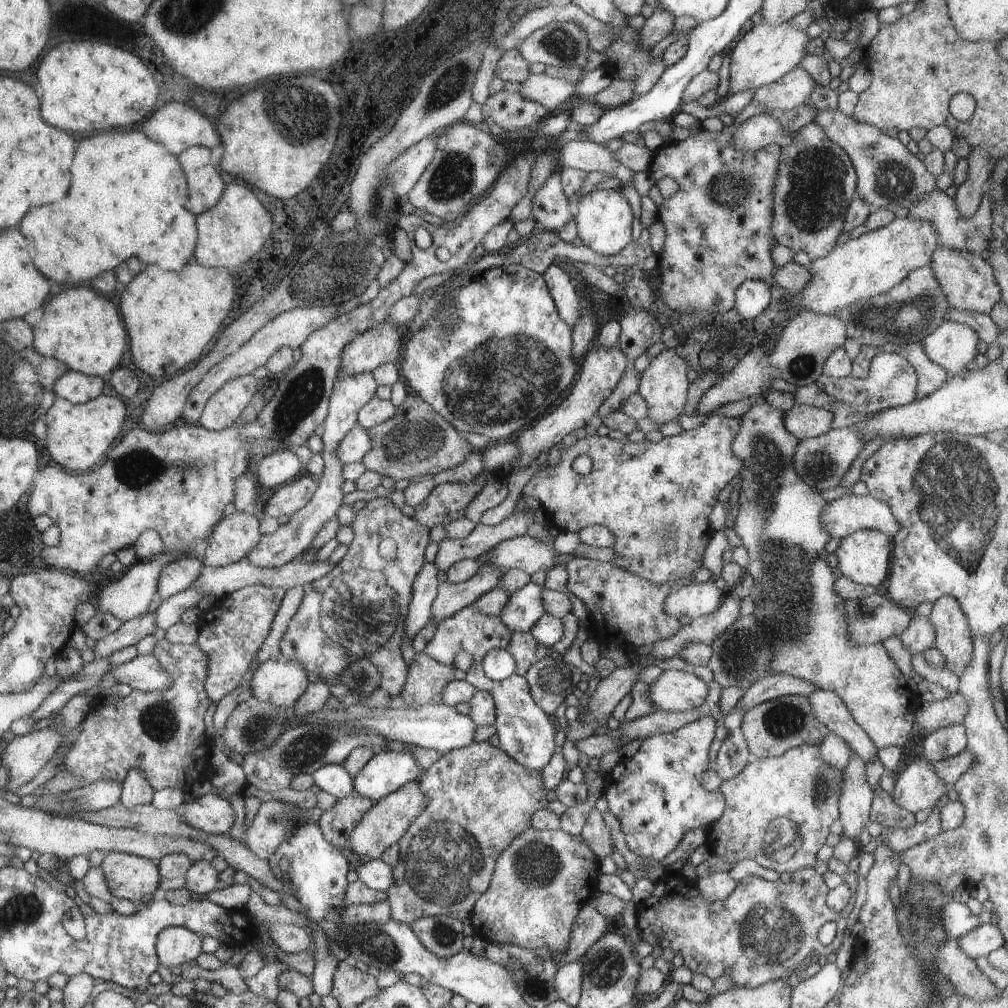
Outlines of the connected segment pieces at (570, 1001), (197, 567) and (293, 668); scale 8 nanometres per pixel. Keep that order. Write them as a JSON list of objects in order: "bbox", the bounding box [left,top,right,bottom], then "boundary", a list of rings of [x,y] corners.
[{"bbox":[553,958,582,1007],"boundary":[[[582,958],[558,968],[553,980],[558,1001],[565,1002],[571,1007],[577,1006],[581,997],[582,973]]]},{"bbox":[157,556,203,600],"boundary":[[[182,556],[170,561],[161,570],[158,579],[157,592],[160,598],[163,600],[190,588],[203,568],[200,556]]]},{"bbox":[250,654,310,710],"boundary":[[[280,654],[278,660],[269,660],[257,667],[251,679],[250,690],[260,702],[270,702],[276,707],[288,710],[294,707],[295,702],[306,692],[310,684],[307,673],[306,667],[300,663],[292,663]]]}]

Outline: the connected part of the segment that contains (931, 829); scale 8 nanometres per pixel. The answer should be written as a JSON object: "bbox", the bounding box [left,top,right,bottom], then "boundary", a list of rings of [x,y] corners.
{"bbox":[877,807,943,854],"boundary":[[[940,807],[932,808],[924,822],[916,822],[910,828],[885,827],[877,841],[878,846],[885,845],[891,851],[902,854],[911,846],[938,836],[943,831],[940,811]]]}

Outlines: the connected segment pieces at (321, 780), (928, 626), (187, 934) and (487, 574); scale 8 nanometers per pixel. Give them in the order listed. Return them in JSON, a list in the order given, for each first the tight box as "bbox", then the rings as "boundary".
[{"bbox":[311,765,354,799],"boundary":[[[326,765],[311,774],[322,791],[343,799],[354,790],[353,776],[342,765]]]},{"bbox":[899,613,936,655],"boundary":[[[914,613],[914,618],[908,628],[899,637],[902,646],[910,655],[924,653],[932,648],[936,640],[936,633],[928,617]]]},{"bbox":[155,927,203,969],"boundary":[[[168,927],[158,938],[155,951],[159,964],[169,969],[174,966],[187,966],[190,960],[196,960],[201,954],[203,938],[184,927]]]},{"bbox":[431,562,506,626],"boundary":[[[480,562],[479,571],[467,581],[454,584],[442,578],[431,606],[431,622],[438,626],[444,619],[469,607],[477,598],[496,588],[505,573],[506,571]]]}]

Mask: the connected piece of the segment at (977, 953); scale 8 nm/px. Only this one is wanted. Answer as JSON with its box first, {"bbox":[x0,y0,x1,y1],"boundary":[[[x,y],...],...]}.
{"bbox":[957,923,1006,960],"boundary":[[[982,923],[957,940],[960,948],[974,960],[987,957],[993,950],[1006,945],[1004,933],[997,924]]]}

